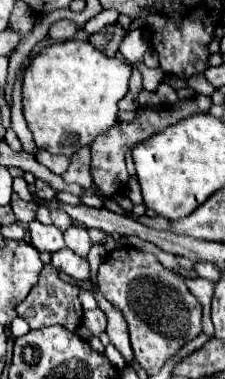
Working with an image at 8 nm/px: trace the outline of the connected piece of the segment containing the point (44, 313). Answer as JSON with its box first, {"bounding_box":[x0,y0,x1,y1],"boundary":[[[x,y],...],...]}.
{"bounding_box":[16,264,84,330],"boundary":[[[46,264],[40,272],[38,284],[30,290],[26,300],[22,300],[16,306],[16,312],[30,324],[30,328],[44,328],[44,326],[60,324],[60,326],[66,326],[68,330],[76,330],[82,324],[82,314],[84,314],[78,294],[80,294],[80,288],[76,284],[60,280],[58,270],[52,264]]]}

